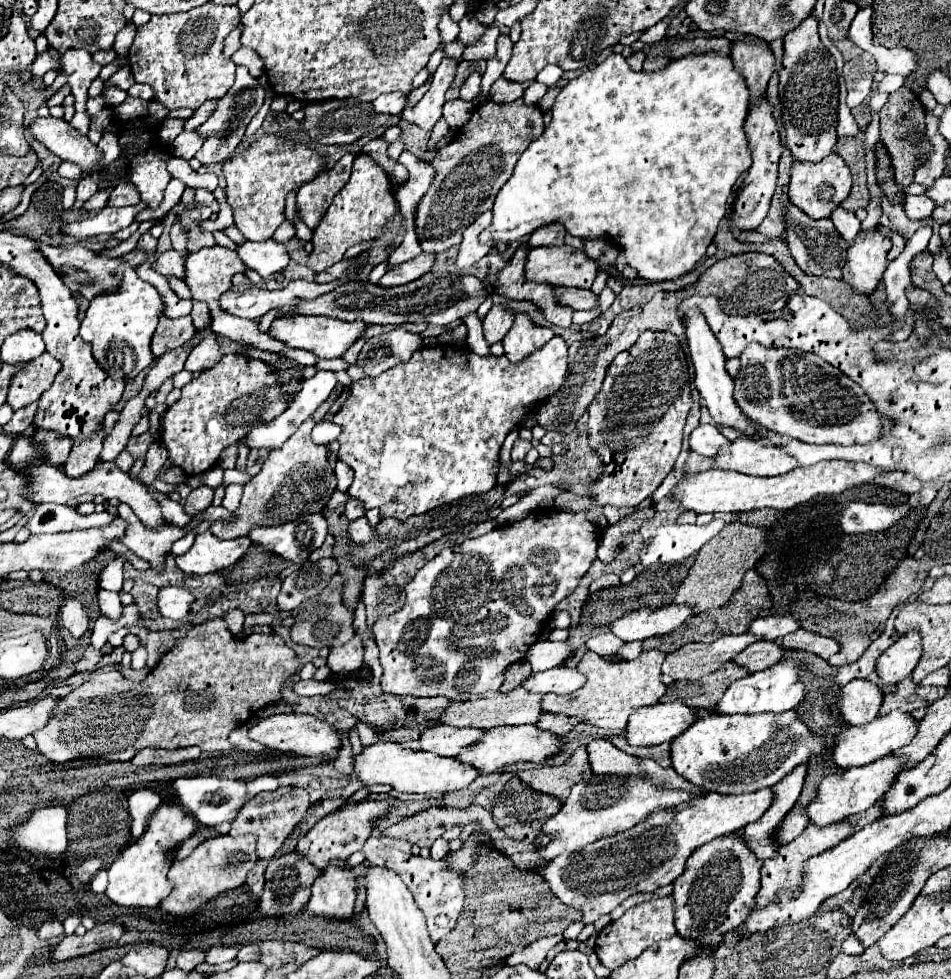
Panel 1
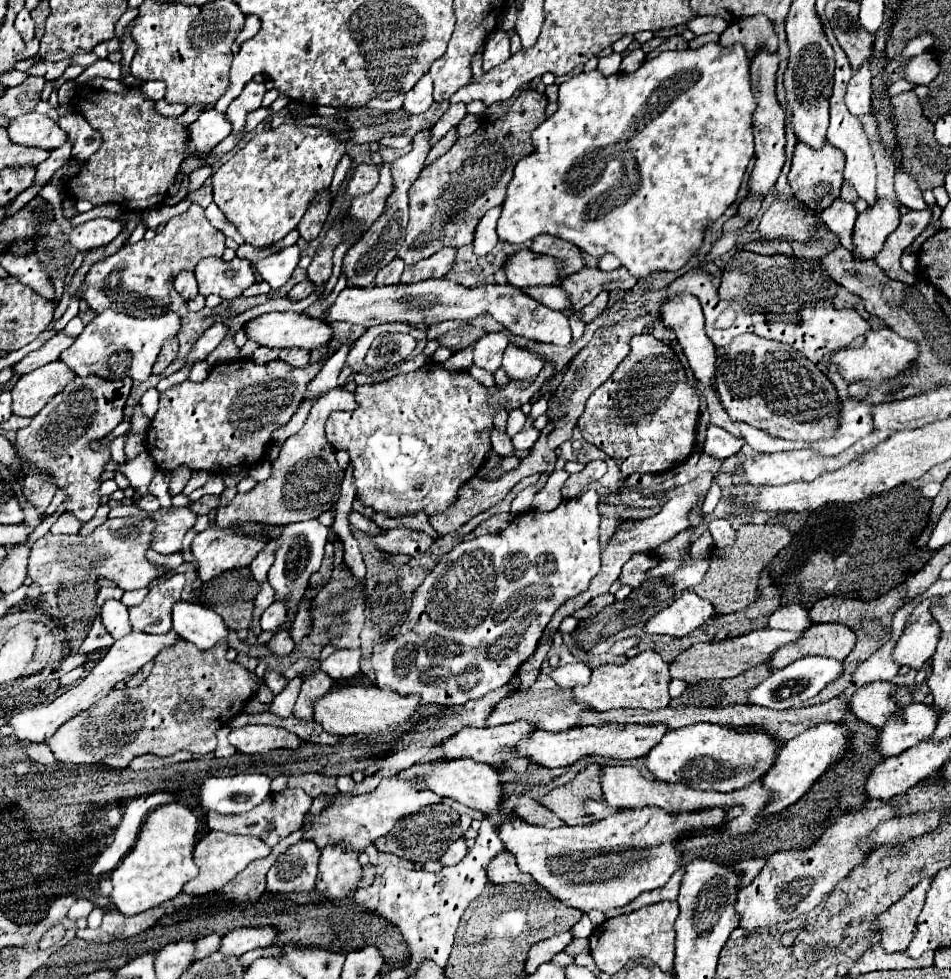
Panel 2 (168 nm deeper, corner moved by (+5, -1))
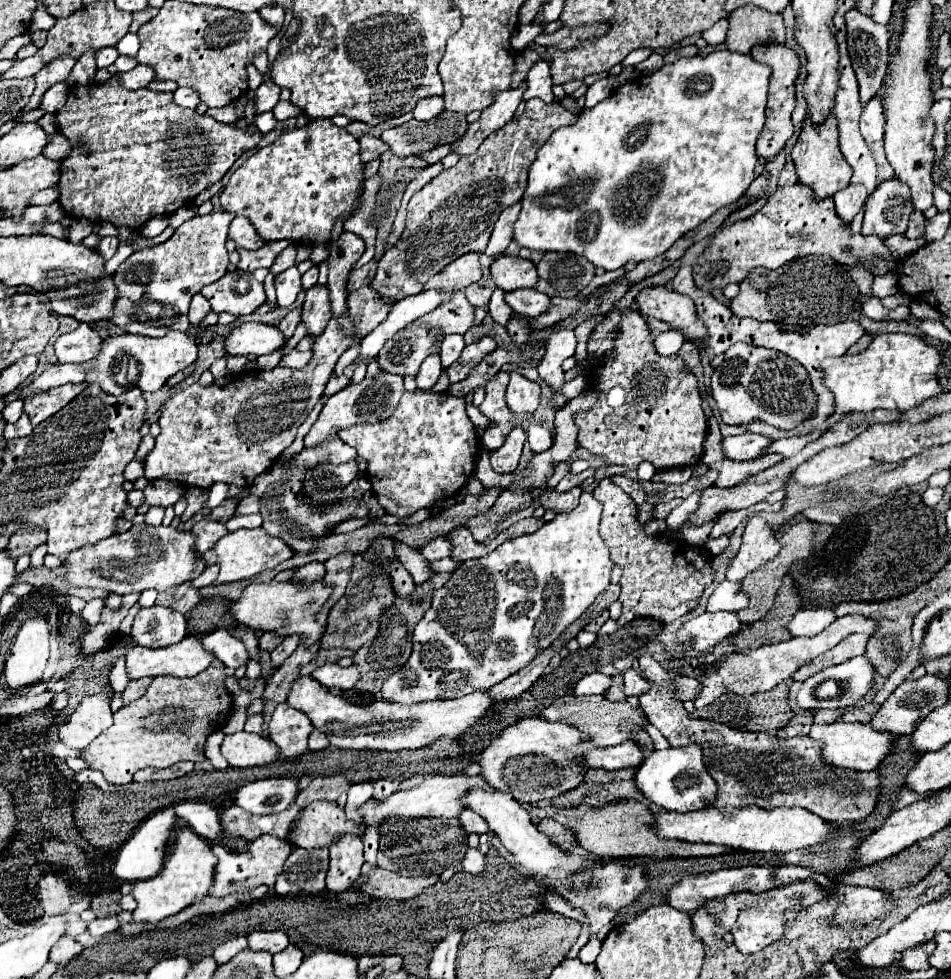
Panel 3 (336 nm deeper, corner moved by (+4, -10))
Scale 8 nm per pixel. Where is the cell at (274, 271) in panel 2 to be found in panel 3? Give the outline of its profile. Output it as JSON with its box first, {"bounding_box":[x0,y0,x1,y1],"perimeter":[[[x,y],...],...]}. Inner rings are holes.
{"bounding_box":[275,266,301,308],"perimeter":[[[291,266],[289,270],[277,276],[275,288],[277,288],[277,304],[283,308],[291,306],[301,290],[301,272],[297,270],[297,266]]]}

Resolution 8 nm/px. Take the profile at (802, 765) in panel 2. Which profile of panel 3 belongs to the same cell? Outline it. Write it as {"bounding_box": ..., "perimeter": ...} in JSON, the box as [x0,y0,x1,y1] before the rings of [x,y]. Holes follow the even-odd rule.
{"bounding_box":[811,722,895,770],"perimeter":[[[835,722],[835,724],[813,724],[811,738],[823,742],[823,758],[839,768],[853,768],[853,770],[875,770],[879,764],[893,752],[895,746],[895,734],[891,732],[879,732],[871,724],[847,724],[847,722]]]}

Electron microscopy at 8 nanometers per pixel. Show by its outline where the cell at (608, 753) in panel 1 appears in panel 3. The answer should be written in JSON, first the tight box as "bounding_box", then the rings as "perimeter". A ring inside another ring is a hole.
{"bounding_box":[655,808,833,852],"perimeter":[[[703,808],[695,812],[663,812],[655,816],[655,830],[661,838],[677,838],[685,842],[707,842],[719,846],[741,848],[749,852],[789,852],[801,850],[831,838],[833,830],[817,814],[805,808],[775,808],[765,812],[763,808],[743,808],[733,814],[721,814],[715,808]]]}

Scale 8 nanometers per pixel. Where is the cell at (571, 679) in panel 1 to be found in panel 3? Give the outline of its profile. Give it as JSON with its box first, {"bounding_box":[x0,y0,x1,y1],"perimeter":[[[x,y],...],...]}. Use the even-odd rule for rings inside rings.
{"bounding_box":[575,672,611,696],"perimeter":[[[591,672],[591,674],[587,674],[587,676],[583,676],[579,680],[579,684],[575,686],[575,694],[577,696],[583,696],[583,694],[607,694],[609,688],[611,688],[611,676]]]}

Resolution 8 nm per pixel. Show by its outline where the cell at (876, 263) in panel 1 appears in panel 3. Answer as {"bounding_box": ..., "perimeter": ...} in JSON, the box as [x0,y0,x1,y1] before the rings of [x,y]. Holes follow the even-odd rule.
{"bounding_box":[863,178,913,238],"perimeter":[[[897,178],[881,182],[865,202],[863,234],[875,234],[887,238],[891,234],[903,234],[907,230],[909,216],[913,212],[909,186]]]}

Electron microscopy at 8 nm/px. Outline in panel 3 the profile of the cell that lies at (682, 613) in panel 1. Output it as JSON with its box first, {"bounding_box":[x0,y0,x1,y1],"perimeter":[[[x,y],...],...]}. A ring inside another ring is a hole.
{"bounding_box":[675,612,741,654],"perimeter":[[[705,612],[687,620],[677,632],[675,640],[681,644],[693,642],[695,650],[709,654],[717,644],[739,632],[739,628],[741,622],[735,612]]]}

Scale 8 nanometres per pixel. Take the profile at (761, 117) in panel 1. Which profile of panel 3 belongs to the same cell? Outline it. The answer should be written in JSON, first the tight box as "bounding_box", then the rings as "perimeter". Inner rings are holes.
{"bounding_box":[751,44,799,160],"perimeter":[[[757,44],[751,50],[751,56],[757,62],[763,62],[767,66],[773,68],[773,76],[771,76],[771,84],[769,84],[769,102],[767,102],[767,122],[757,138],[757,154],[759,158],[771,160],[775,158],[785,142],[793,136],[793,124],[791,124],[791,114],[795,110],[795,84],[797,84],[797,76],[799,76],[799,56],[793,48],[785,46],[785,44]]]}

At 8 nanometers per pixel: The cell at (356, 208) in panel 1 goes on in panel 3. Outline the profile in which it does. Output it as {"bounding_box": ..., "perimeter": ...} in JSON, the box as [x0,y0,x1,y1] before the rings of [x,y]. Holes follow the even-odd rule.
{"bounding_box":[301,286,331,340],"perimeter":[[[313,286],[307,290],[307,298],[301,312],[301,322],[307,328],[307,334],[315,340],[331,320],[329,316],[329,290],[327,286]]]}

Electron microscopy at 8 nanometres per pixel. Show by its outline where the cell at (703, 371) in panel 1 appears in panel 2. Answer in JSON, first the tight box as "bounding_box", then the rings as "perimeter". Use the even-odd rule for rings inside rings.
{"bounding_box":[660,293,716,387],"perimeter":[[[684,293],[680,297],[670,297],[668,301],[664,301],[664,305],[660,307],[660,315],[664,325],[676,333],[678,343],[694,371],[694,377],[698,383],[702,383],[704,387],[714,387],[714,379],[716,379],[716,347],[714,343],[708,339],[708,335],[704,333],[704,315],[702,315],[702,307],[698,303],[696,297]]]}

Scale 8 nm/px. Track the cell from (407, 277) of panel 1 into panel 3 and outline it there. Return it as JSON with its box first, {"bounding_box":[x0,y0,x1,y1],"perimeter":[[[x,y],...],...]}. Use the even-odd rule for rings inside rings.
{"bounding_box":[425,252,481,290],"perimeter":[[[471,252],[465,254],[457,260],[453,260],[447,268],[443,268],[437,276],[433,276],[433,280],[429,280],[429,284],[425,284],[427,288],[453,288],[453,290],[461,290],[467,288],[473,282],[481,280],[481,266],[479,266],[479,254]]]}

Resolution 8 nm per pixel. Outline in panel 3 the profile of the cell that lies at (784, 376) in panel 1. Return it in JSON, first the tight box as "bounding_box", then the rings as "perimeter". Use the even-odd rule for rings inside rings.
{"bounding_box":[711,344,813,430],"perimeter":[[[733,344],[725,352],[725,360],[711,376],[711,394],[721,410],[721,418],[729,426],[745,426],[753,420],[767,422],[781,430],[799,426],[813,412],[813,390],[805,368],[793,358],[749,344]]]}

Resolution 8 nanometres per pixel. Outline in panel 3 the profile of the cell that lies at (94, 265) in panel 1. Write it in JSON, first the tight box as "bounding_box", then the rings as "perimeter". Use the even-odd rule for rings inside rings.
{"bounding_box":[111,210,235,338],"perimeter":[[[225,210],[195,216],[177,228],[167,242],[131,254],[113,274],[113,280],[117,280],[117,308],[111,322],[131,334],[149,338],[161,338],[169,330],[185,332],[189,328],[187,312],[191,298],[227,272],[225,240],[233,218],[235,214]]]}

